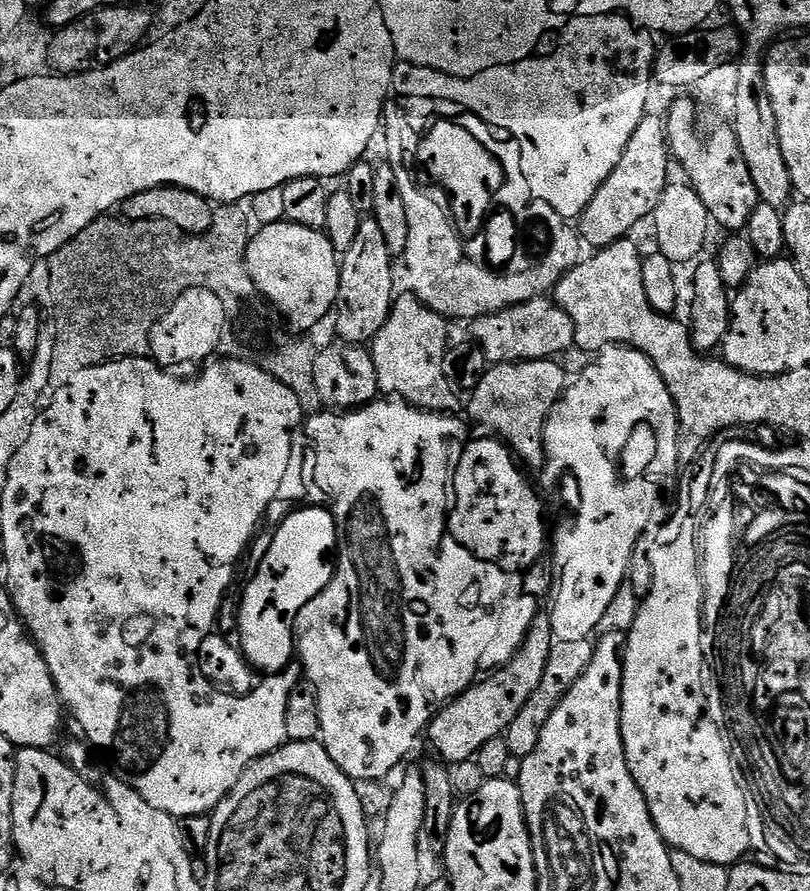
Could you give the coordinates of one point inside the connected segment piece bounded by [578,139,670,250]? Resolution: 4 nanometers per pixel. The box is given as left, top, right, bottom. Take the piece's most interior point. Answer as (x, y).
(634, 191)

